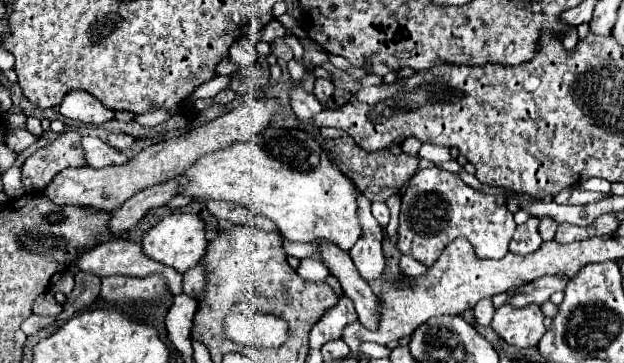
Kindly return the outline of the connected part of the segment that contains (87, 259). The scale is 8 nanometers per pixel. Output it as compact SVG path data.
M113 239L109 243L93 247L91 251L83 253L77 259L77 269L93 273L97 277L107 277L107 275L147 277L151 273L163 273L167 277L171 293L173 295L183 293L181 275L175 273L175 269L167 269L167 265L145 257L141 245L127 239Z

